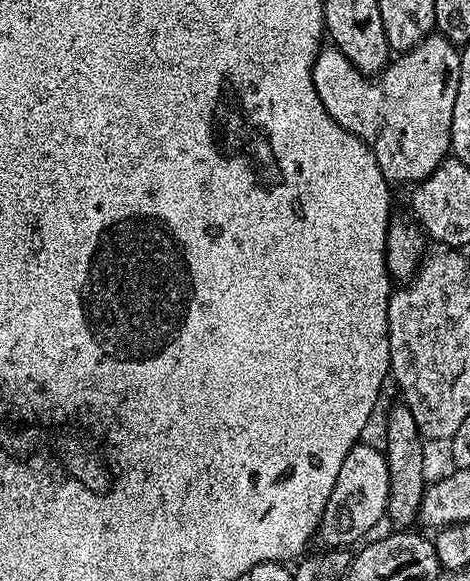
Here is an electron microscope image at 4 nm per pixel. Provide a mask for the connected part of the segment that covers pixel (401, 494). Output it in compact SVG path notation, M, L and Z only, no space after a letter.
M397 403L392 410L388 413L388 449L386 448L386 456L388 458L388 474L390 475L390 495L388 496L388 511L386 514L387 524L392 524L391 528L396 531L408 531L417 524L420 516L420 504L424 498L424 491L426 488L426 480L424 481L424 445L425 442L422 440L421 433L418 427L415 425L414 416L410 413L410 407L403 403Z

